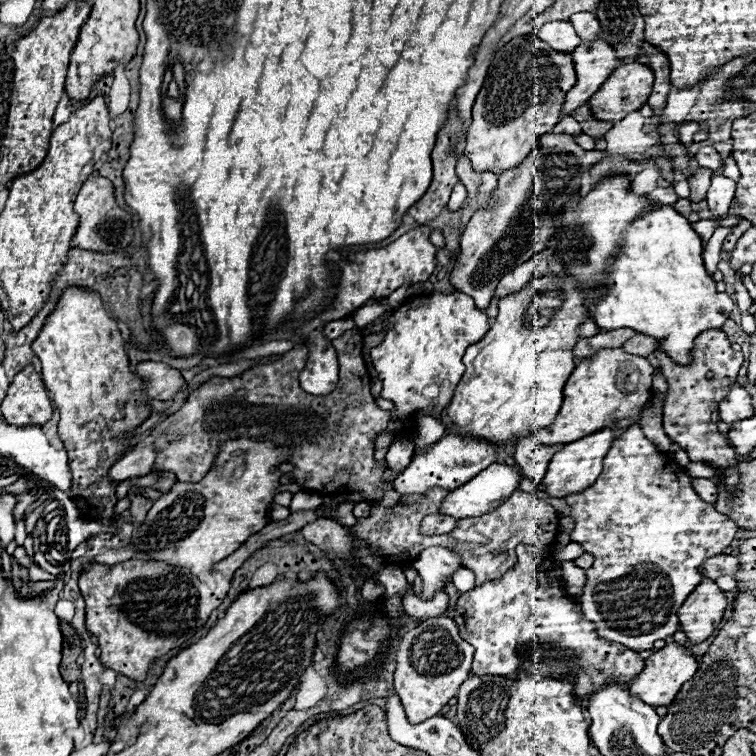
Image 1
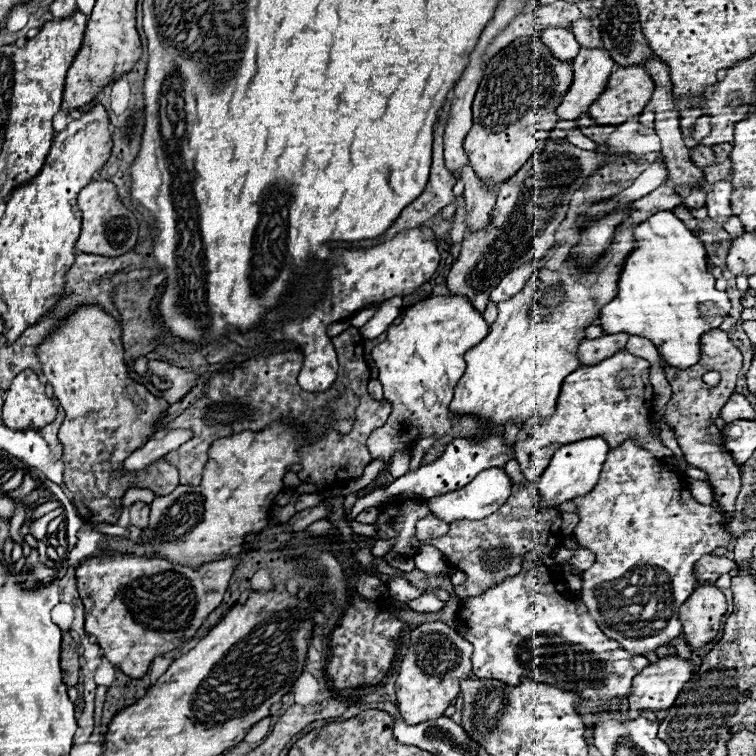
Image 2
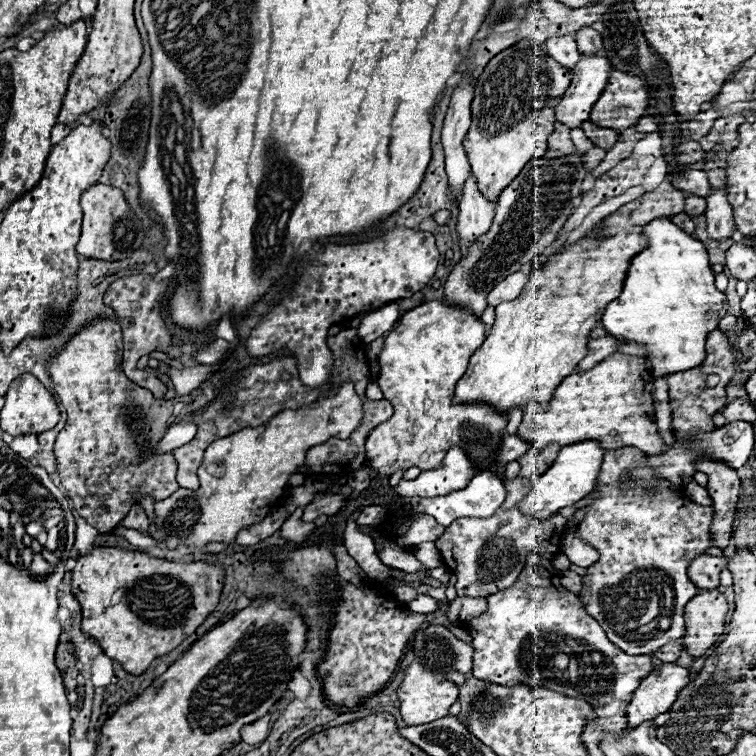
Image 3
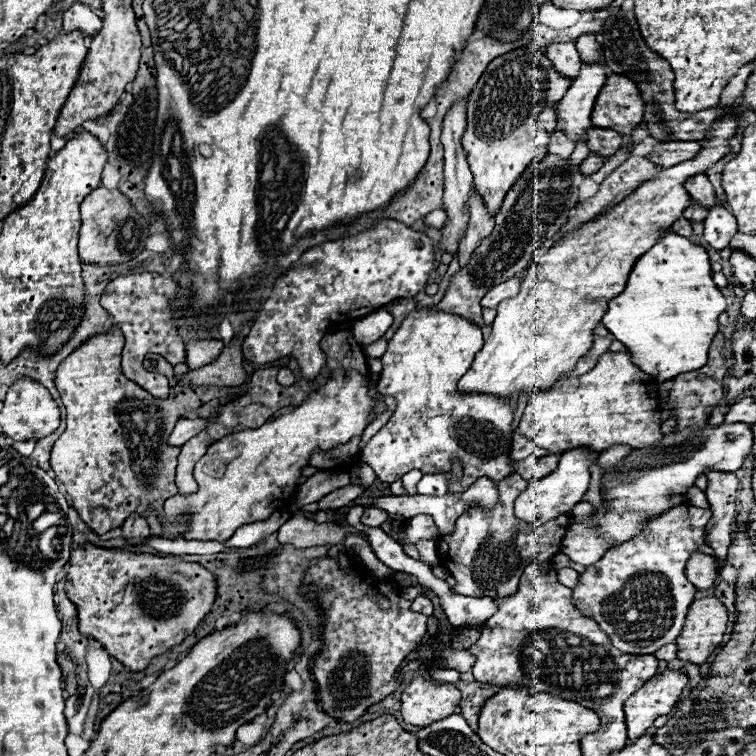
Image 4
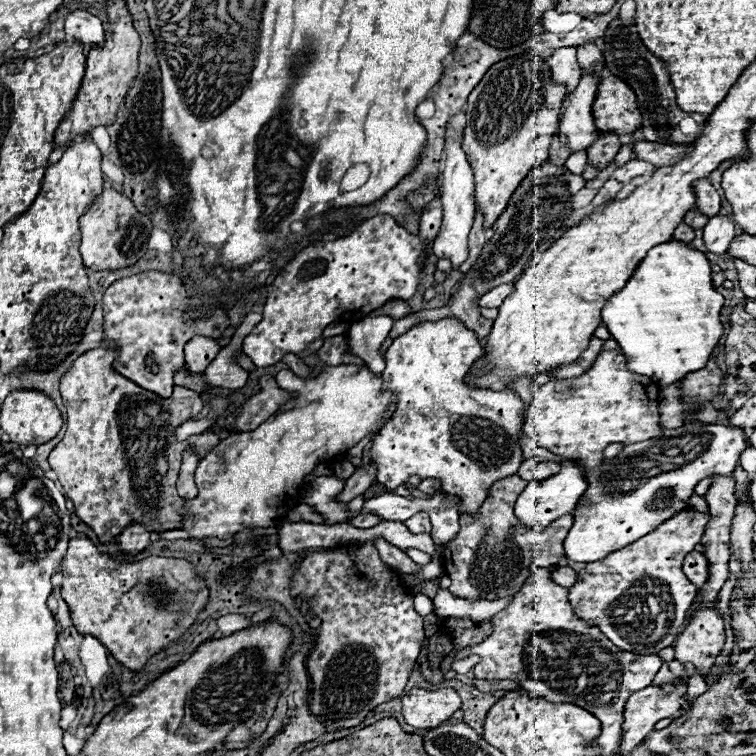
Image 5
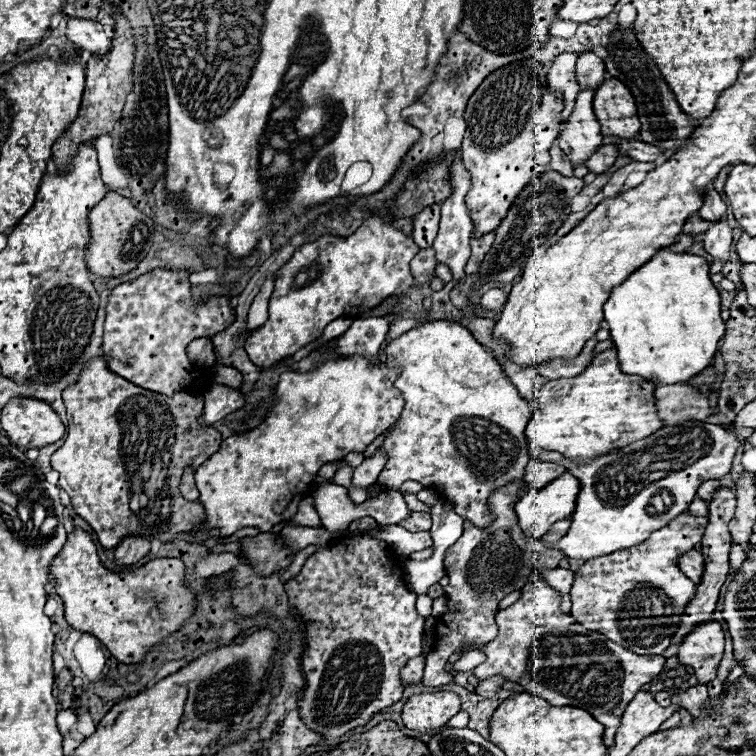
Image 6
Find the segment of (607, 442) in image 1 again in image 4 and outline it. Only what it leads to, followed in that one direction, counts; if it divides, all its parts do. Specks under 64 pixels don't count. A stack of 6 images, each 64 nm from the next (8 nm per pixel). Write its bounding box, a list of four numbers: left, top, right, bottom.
[516,448,598,524]

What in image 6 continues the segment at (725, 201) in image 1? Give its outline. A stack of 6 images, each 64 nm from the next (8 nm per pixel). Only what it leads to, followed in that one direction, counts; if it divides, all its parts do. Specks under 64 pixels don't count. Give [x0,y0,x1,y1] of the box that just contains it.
[704,220,732,274]

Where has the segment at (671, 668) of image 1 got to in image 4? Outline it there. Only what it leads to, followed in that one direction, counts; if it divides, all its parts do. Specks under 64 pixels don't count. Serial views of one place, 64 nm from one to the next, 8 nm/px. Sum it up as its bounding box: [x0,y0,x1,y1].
[624,670,688,740]

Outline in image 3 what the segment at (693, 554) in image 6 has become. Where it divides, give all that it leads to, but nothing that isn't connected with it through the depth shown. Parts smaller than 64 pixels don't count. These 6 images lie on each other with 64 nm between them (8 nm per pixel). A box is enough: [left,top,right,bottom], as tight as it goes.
[688,554,728,590]

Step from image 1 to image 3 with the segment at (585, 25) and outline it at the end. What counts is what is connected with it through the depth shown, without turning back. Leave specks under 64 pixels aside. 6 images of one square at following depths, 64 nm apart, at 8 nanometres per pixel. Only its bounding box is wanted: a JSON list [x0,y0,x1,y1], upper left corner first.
[576,28,602,54]

